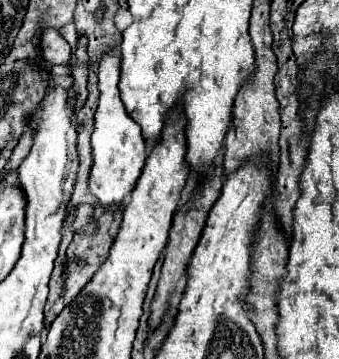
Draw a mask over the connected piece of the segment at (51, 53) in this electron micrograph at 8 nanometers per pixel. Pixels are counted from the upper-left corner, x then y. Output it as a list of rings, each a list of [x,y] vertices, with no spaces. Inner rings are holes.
[[[52,28],[44,30],[42,32],[42,42],[40,42],[40,48],[42,48],[42,56],[54,66],[54,64],[60,64],[60,66],[66,66],[70,62],[70,56],[72,56],[72,48],[68,46],[68,42]]]

